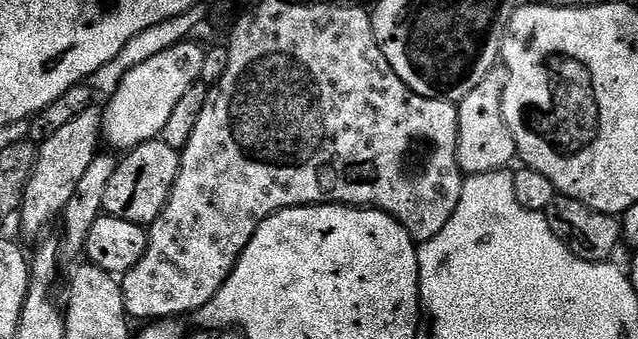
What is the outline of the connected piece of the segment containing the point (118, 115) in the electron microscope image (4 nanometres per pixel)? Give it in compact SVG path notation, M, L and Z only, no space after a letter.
M195 40L178 42L173 48L165 48L161 56L153 56L145 64L137 64L137 68L125 72L121 84L117 84L117 92L110 94L107 106L102 107L102 141L106 145L108 142L115 152L130 152L143 142L156 141L181 96L200 81L204 53L204 47L199 47Z

